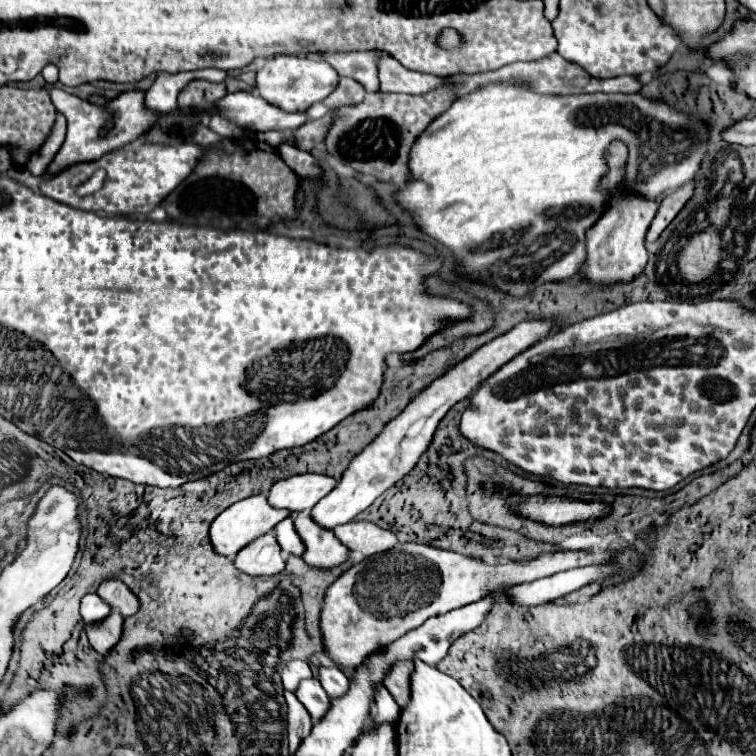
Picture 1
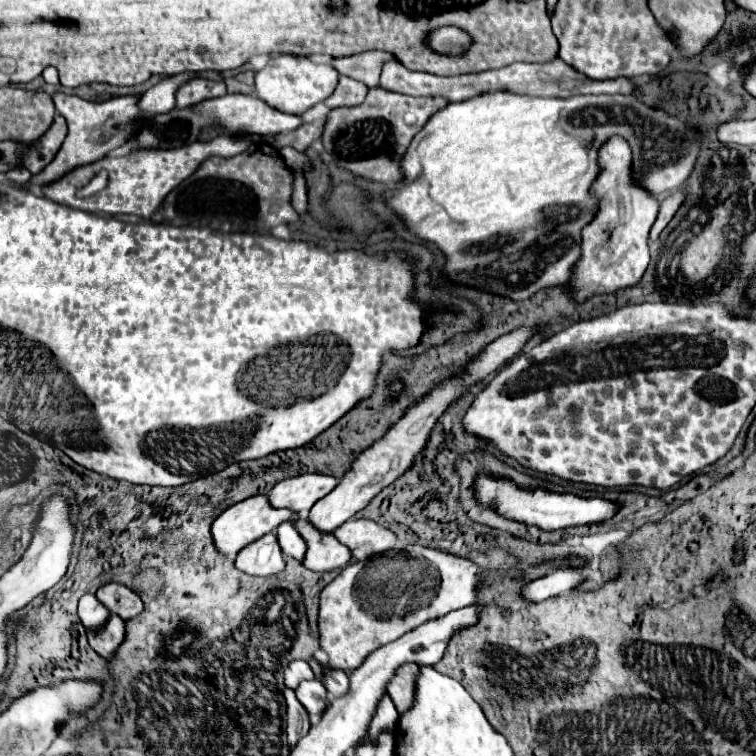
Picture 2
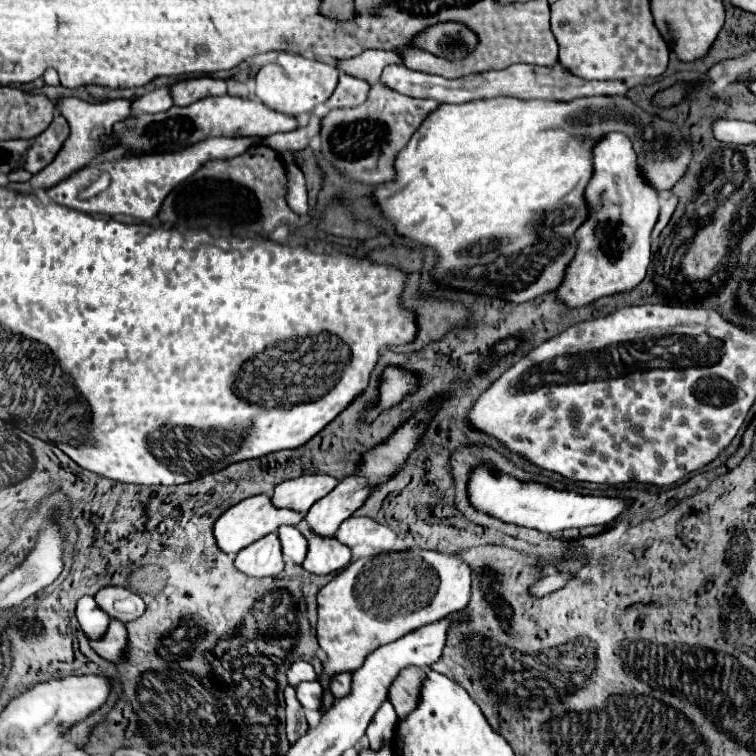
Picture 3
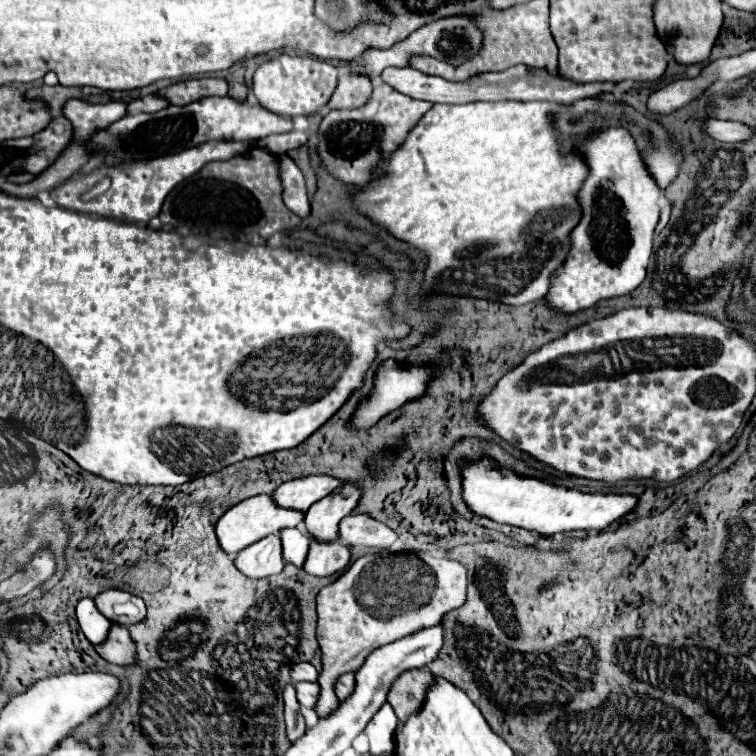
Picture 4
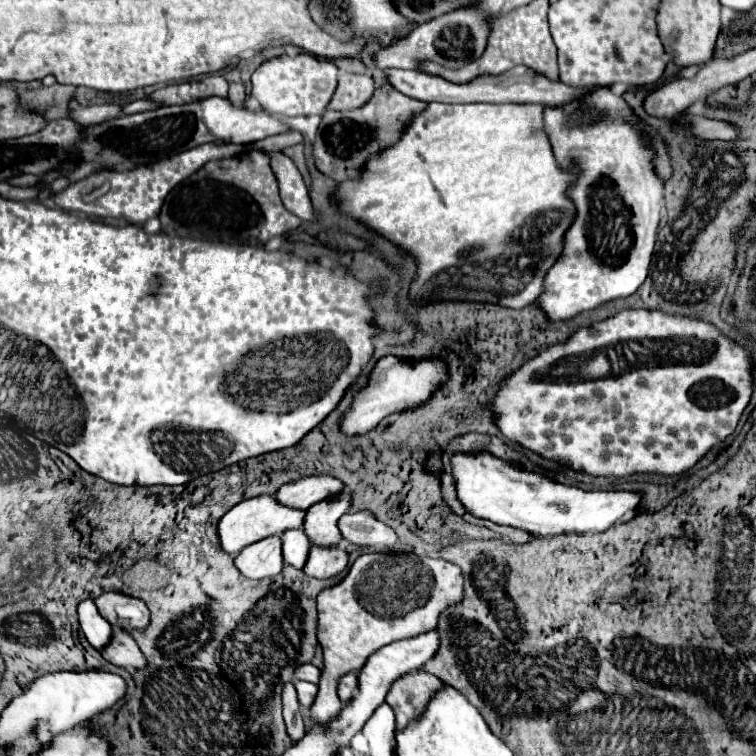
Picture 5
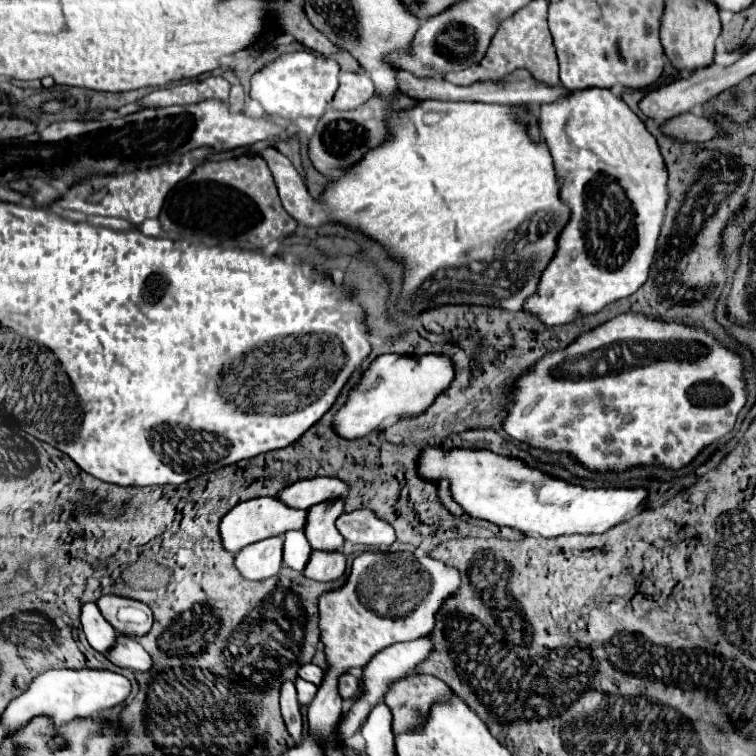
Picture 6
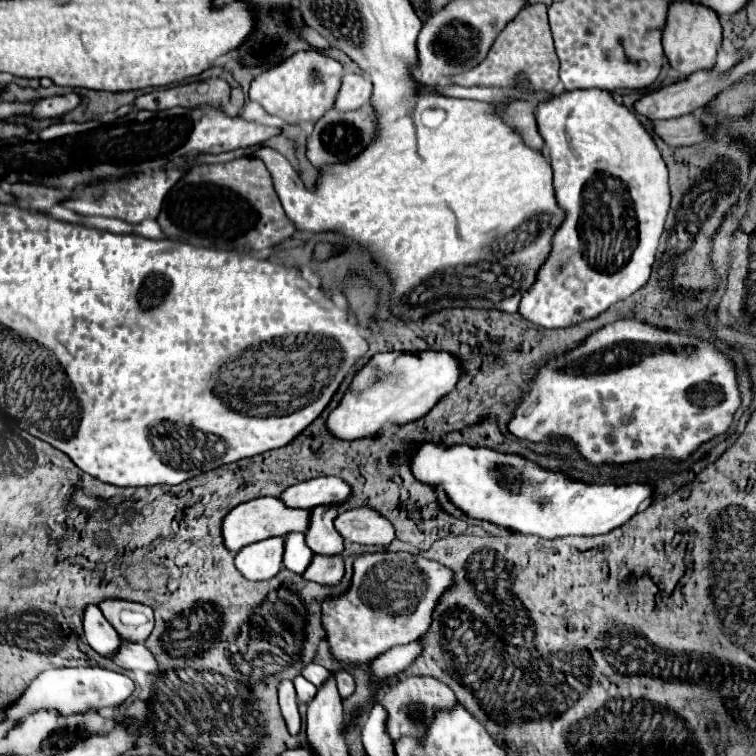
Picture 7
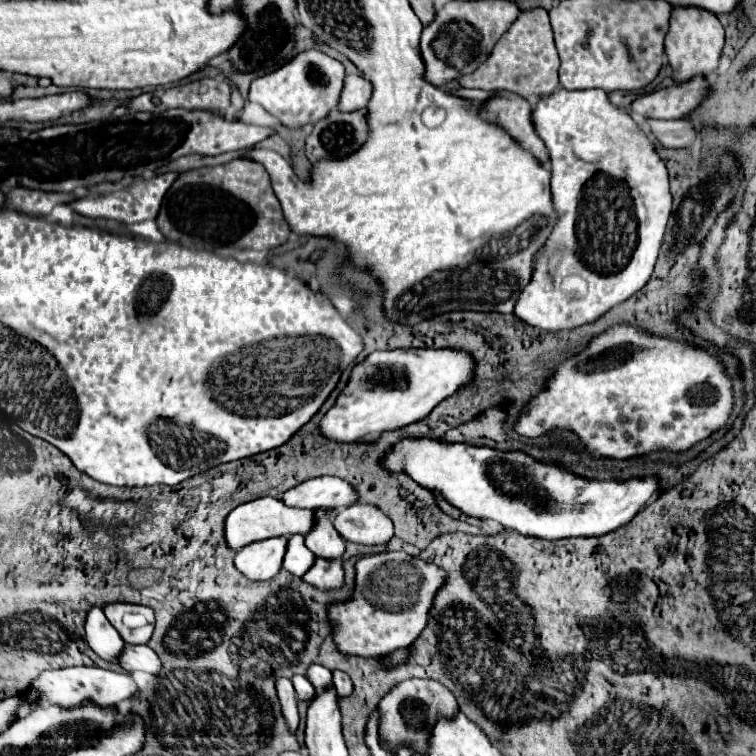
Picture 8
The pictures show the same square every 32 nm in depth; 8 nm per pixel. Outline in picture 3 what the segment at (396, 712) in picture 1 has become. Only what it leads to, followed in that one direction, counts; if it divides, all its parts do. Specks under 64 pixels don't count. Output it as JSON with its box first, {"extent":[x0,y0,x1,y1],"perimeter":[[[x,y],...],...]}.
{"extent":[366,698,398,744],"perimeter":[[[386,698],[382,702],[382,706],[378,708],[378,712],[374,714],[368,730],[366,730],[366,736],[370,738],[370,744],[378,744],[380,740],[388,740],[394,736],[396,732],[396,724],[398,724],[398,716],[396,716],[396,710],[394,706],[390,704],[390,700]]]}

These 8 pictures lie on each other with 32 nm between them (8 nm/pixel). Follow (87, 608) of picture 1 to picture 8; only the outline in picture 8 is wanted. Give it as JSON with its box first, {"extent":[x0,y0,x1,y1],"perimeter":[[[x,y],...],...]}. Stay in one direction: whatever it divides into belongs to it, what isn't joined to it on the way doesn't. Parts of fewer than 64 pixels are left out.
{"extent":[86,606,124,662],"perimeter":[[[92,606],[86,614],[86,642],[88,646],[104,660],[116,662],[116,656],[120,656],[124,648],[124,640],[120,640],[120,634],[112,624],[108,624],[104,612],[100,608]]]}

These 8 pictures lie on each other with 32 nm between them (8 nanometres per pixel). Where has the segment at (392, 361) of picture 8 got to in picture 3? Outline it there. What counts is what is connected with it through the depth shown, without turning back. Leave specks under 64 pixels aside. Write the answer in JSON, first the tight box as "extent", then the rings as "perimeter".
{"extent":[380,368,412,408],"perimeter":[[[388,368],[384,372],[384,380],[380,386],[380,408],[390,408],[392,404],[396,404],[396,400],[400,400],[400,396],[404,396],[404,392],[412,390],[412,380],[408,380],[408,376],[404,376],[404,372],[396,372],[396,368]]]}

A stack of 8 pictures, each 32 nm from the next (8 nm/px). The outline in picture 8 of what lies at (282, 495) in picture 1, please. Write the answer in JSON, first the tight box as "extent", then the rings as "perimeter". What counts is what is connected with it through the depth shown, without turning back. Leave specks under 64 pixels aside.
{"extent":[282,476,356,512],"perimeter":[[[320,476],[300,482],[298,486],[284,492],[282,502],[292,508],[324,508],[340,512],[356,502],[356,492],[342,478],[336,476]]]}

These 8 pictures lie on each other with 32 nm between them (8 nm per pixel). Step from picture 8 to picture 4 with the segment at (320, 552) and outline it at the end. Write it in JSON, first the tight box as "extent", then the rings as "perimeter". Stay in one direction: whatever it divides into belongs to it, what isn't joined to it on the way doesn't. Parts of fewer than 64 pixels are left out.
{"extent":[306,482,362,540],"perimeter":[[[342,482],[336,492],[306,512],[306,530],[316,540],[338,540],[338,524],[358,506],[362,490],[352,482]]]}

